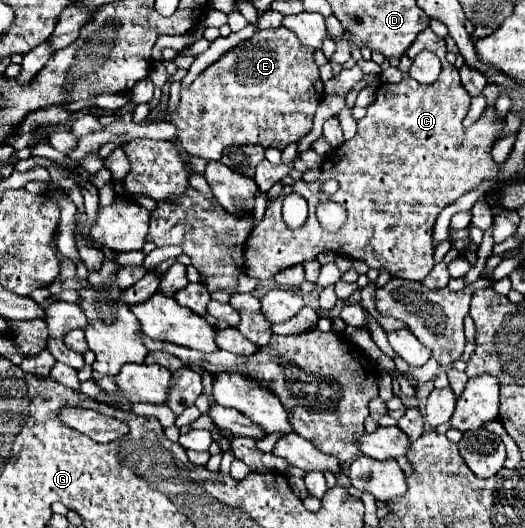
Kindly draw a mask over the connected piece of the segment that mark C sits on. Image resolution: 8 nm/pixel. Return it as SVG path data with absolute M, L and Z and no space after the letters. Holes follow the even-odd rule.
M431 28L415 38L398 65L403 80L399 84L382 83L377 87L377 98L367 108L367 116L359 120L357 134L325 156L319 180L299 180L293 186L283 186L279 198L267 204L265 218L253 228L245 244L247 276L267 280L287 266L313 260L317 254L329 250L361 260L375 270L387 268L391 278L421 282L431 272L435 266L435 220L439 212L461 194L497 174L499 166L491 158L491 146L505 124L495 118L495 108L487 108L471 128L463 128L461 122L469 110L471 98L461 90L459 72L445 60L445 54L445 40ZM421 50L435 52L443 64L439 78L427 86L409 75L414 57ZM331 178L339 182L333 200L347 210L347 222L339 232L323 230L315 218L315 208L323 200L319 198L319 186ZM289 192L297 192L309 204L309 218L297 230L291 230L281 218L281 204Z

